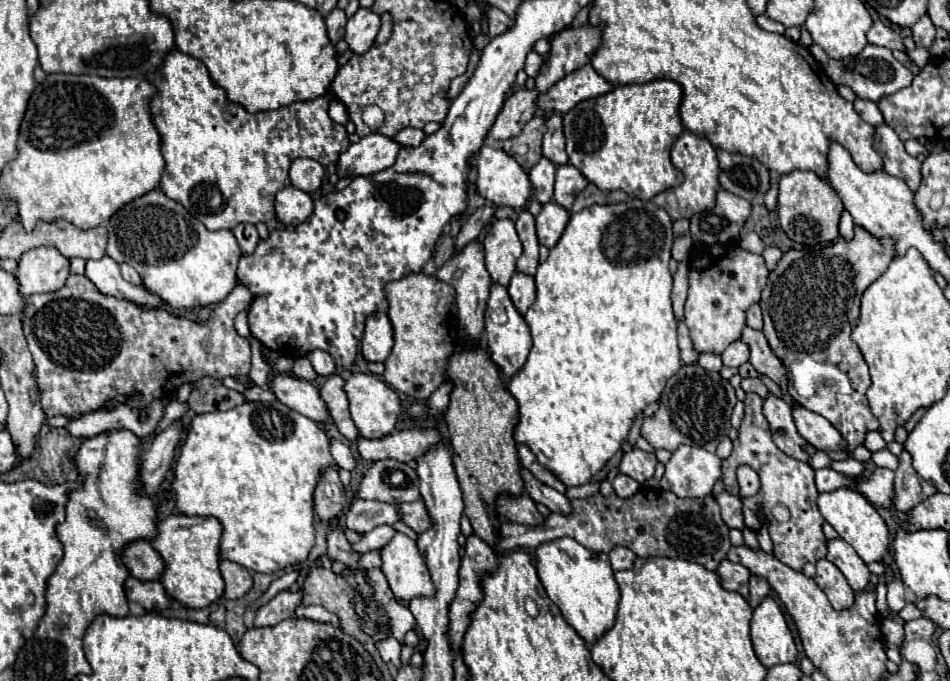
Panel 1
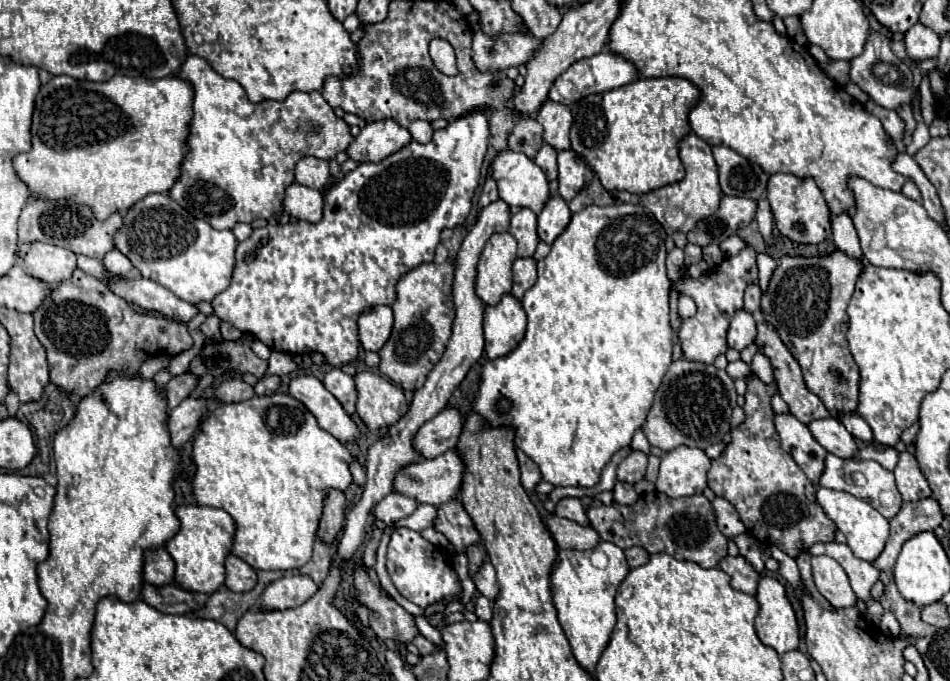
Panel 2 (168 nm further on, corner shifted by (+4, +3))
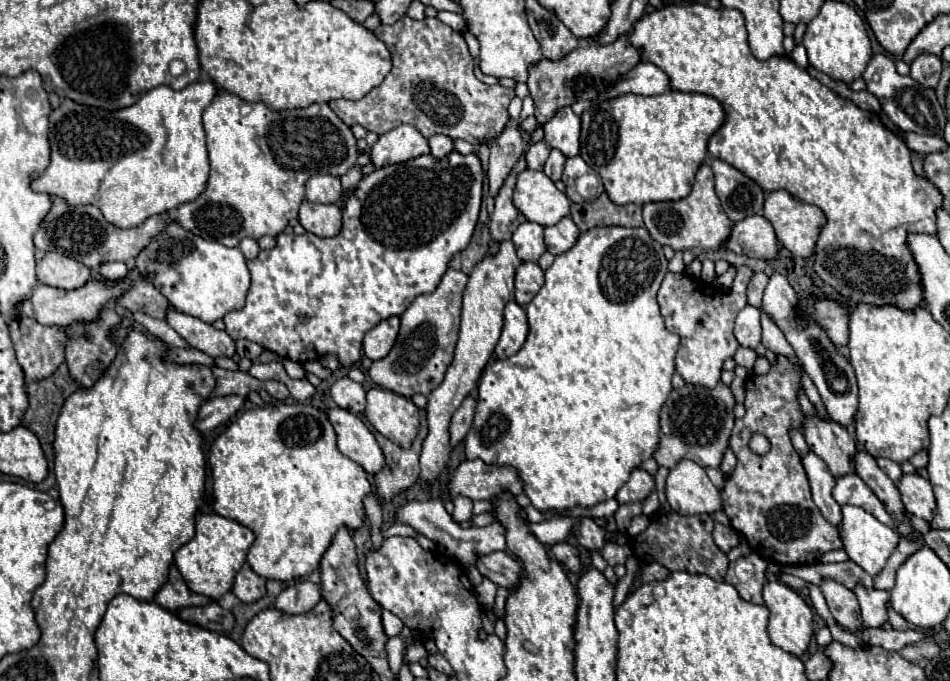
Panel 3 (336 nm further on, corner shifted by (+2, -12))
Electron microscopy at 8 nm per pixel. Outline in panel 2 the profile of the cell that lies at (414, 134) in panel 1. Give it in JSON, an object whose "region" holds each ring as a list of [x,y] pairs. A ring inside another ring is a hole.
{"region":[[[416,120],[416,122],[412,122],[408,126],[408,130],[410,130],[412,138],[416,142],[422,142],[422,144],[428,144],[432,140],[432,134],[434,134],[434,128],[432,128],[432,124],[428,120]]]}

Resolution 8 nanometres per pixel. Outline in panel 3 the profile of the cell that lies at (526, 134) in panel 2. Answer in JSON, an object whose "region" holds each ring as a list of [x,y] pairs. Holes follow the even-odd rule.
{"region":[[[538,141],[538,143],[528,145],[528,149],[524,153],[528,169],[538,169],[540,171],[544,167],[544,161],[546,161],[548,153],[550,153],[550,147],[544,141]]]}

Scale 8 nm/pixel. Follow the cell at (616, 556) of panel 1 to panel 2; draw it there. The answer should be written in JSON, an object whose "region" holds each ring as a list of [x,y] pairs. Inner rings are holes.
{"region":[[[628,548],[626,550],[626,558],[628,558],[630,568],[638,568],[638,566],[642,566],[642,564],[648,562],[650,554],[644,548]]]}

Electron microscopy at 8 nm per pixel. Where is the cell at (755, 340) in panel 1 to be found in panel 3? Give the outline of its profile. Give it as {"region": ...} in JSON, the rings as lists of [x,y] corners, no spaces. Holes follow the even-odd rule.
{"region":[[[806,415],[802,423],[802,435],[808,447],[828,465],[834,477],[854,471],[852,455],[856,453],[856,443],[848,431],[832,419],[820,419],[820,415]]]}

